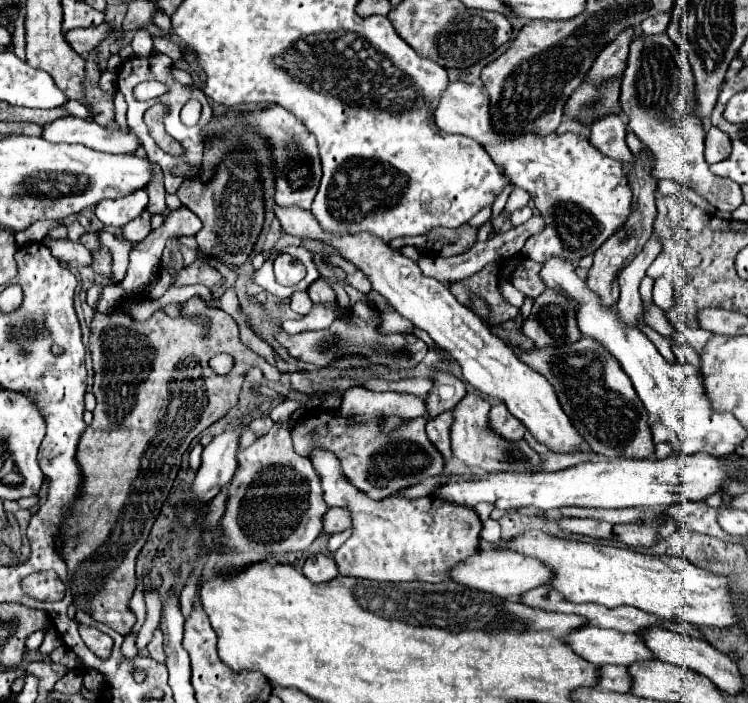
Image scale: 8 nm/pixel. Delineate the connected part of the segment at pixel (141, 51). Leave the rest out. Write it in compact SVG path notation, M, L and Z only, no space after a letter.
M138 29L130 45L132 45L136 55L148 55L148 53L152 53L152 37L150 37L148 29Z

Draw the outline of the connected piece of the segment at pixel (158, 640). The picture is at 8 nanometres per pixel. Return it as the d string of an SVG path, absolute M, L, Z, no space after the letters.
M159 629L154 632L154 636L148 644L148 651L150 651L150 657L152 659L164 663L163 634Z

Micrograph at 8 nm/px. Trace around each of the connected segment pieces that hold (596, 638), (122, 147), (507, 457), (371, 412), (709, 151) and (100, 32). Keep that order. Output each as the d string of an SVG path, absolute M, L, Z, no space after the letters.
M588 625L572 631L568 641L578 655L582 655L586 661L594 665L614 663L628 667L630 663L636 661L656 659L640 635L616 633L612 629L600 629Z
M72 115L46 125L42 137L52 143L80 143L104 153L136 153L140 147L136 133L130 129L108 129Z
M466 393L466 397L452 409L452 417L454 417L454 421L450 425L452 453L466 465L480 467L486 473L492 473L492 471L514 471L514 473L534 471L540 465L540 455L534 453L524 439L516 441L516 443L508 443L502 437L498 437L496 433L490 433L488 411L490 411L490 403L476 393Z
M350 387L342 397L340 409L348 415L350 411L352 415L362 413L368 419L374 419L378 415L384 415L384 417L394 415L408 421L414 417L422 417L422 409L424 409L422 403L424 399L406 395L406 393L392 393L392 391L372 393L372 391Z
M710 127L706 133L706 161L718 163L722 159L728 159L730 151L732 151L732 145L728 135L718 127Z
M102 23L98 27L86 27L86 29L72 29L66 33L66 41L70 41L70 47L80 53L80 57L88 57L88 53L98 47L108 35L112 35L112 29L108 23Z

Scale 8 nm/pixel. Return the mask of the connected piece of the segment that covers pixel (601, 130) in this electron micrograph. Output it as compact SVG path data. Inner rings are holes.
M610 115L610 117L596 121L590 131L590 143L602 155L606 155L622 165L634 165L634 157L626 145L624 117Z

